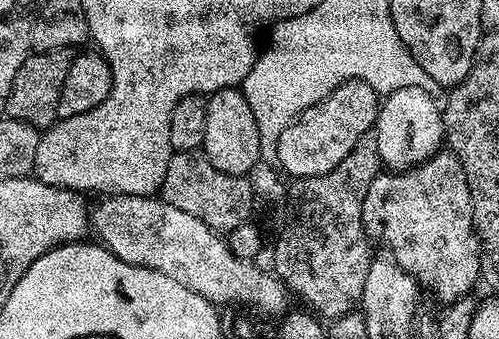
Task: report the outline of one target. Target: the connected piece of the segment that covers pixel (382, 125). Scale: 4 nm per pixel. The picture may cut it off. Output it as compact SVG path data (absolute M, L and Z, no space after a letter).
M402 87L387 94L376 115L374 136L380 160L389 170L413 169L415 165L431 161L435 153L441 152L446 141L441 102L422 91L422 87Z

